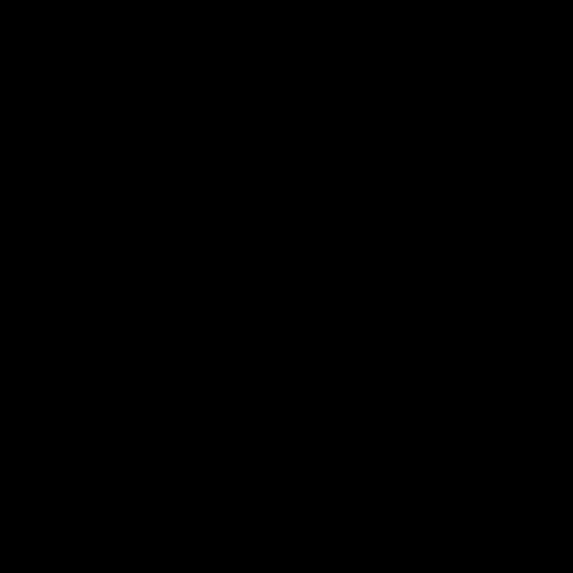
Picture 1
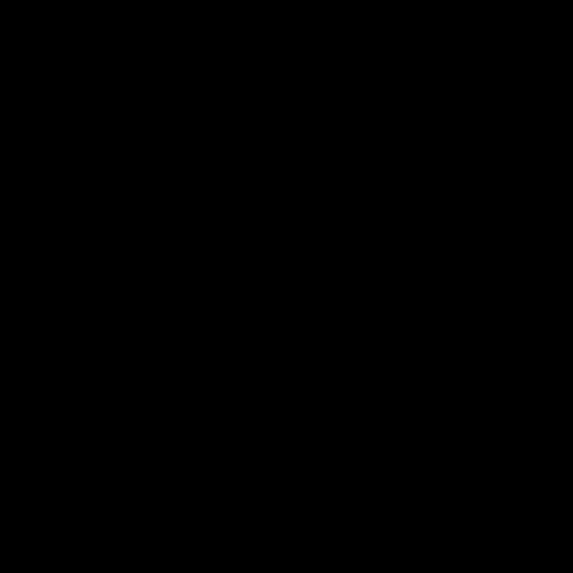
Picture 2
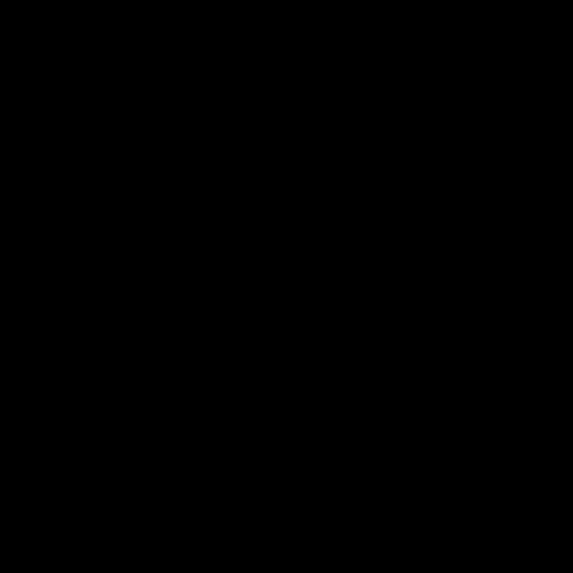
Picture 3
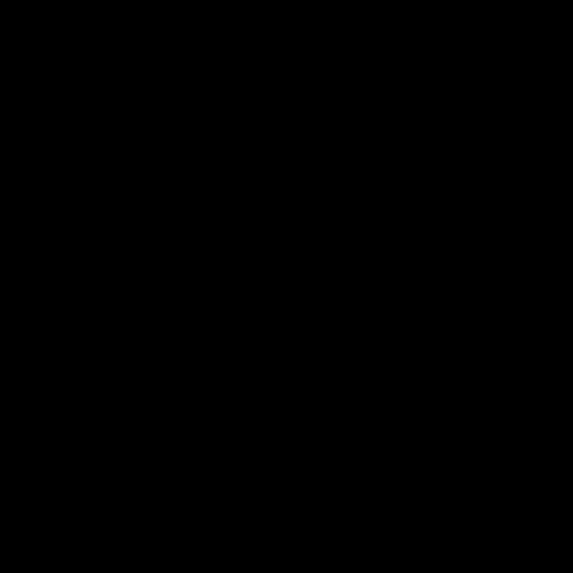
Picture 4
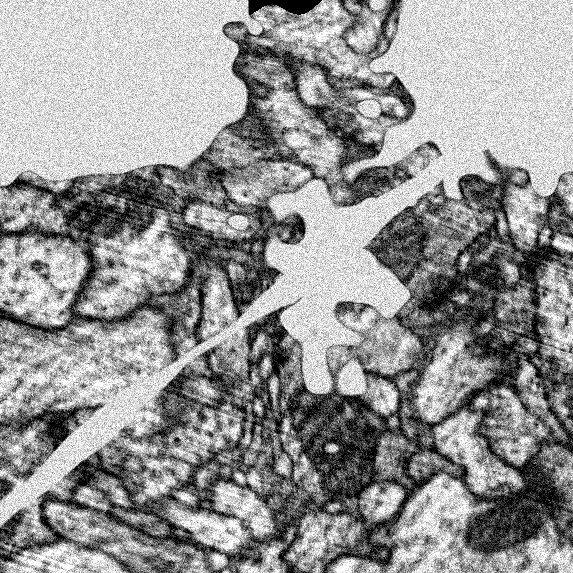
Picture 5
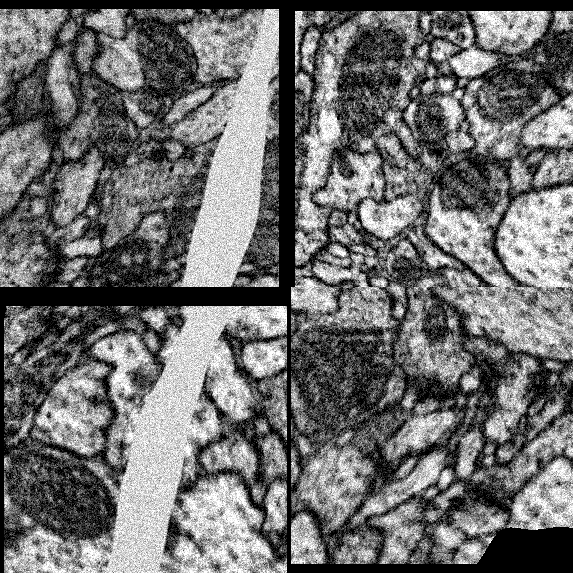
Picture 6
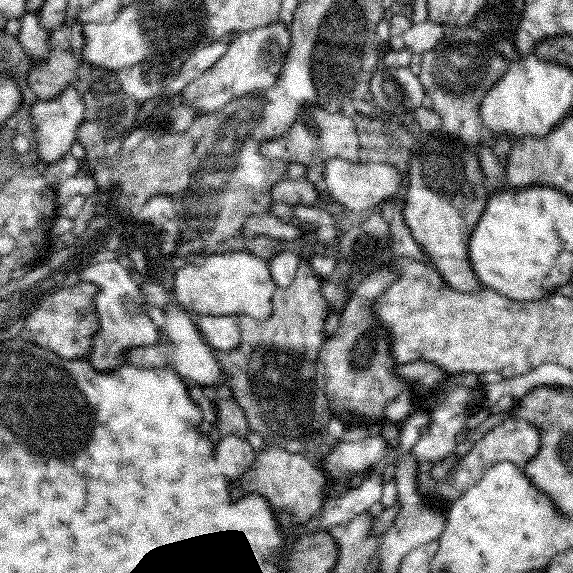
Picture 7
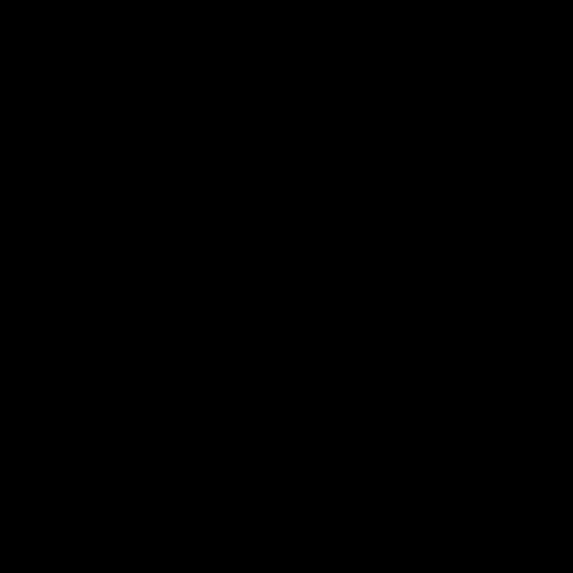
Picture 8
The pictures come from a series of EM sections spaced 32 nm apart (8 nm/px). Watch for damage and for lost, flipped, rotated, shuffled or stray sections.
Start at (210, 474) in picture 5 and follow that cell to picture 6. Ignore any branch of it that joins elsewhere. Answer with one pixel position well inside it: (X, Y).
(470, 444)

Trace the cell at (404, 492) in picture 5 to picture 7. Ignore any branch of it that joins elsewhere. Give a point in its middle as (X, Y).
(233, 456)

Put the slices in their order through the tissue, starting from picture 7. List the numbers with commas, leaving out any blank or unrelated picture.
7, 6, 5

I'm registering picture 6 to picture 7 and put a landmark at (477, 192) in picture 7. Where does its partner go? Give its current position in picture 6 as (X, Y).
(498, 196)

